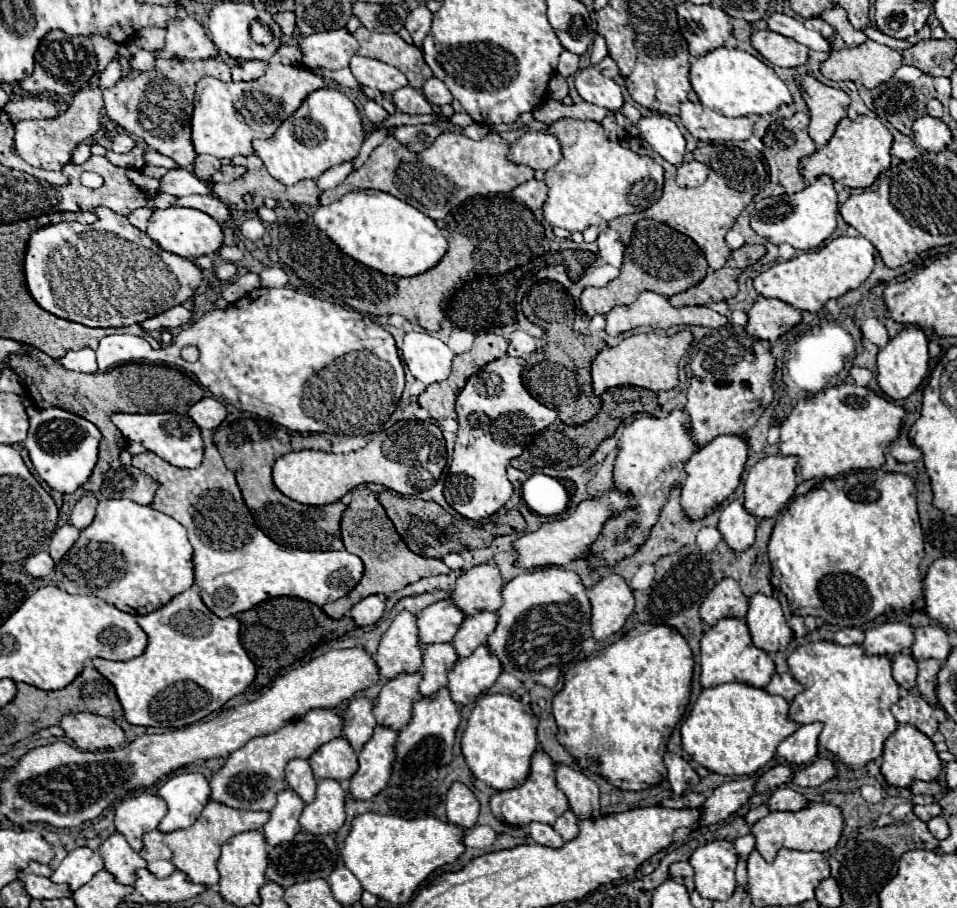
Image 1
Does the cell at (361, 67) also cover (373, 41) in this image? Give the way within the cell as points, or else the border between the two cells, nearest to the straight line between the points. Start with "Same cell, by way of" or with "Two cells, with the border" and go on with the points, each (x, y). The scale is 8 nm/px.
Two cells, with the border (356, 55), (374, 58), (385, 64), (395, 66), (399, 72), (402, 72), (407, 77), (408, 85)

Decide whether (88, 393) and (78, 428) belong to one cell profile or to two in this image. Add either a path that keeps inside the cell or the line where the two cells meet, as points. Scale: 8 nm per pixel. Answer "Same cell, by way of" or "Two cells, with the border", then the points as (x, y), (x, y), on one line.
Two cells, with the border (43, 409), (62, 408), (95, 424), (102, 434), (102, 440), (98, 447), (98, 462), (96, 464)

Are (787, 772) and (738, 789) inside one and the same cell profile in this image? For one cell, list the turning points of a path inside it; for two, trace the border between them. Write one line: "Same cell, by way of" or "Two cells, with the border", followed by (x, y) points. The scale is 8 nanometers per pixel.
Two cells, with the border (756, 794), (755, 786), (756, 781), (759, 781), (759, 774)

